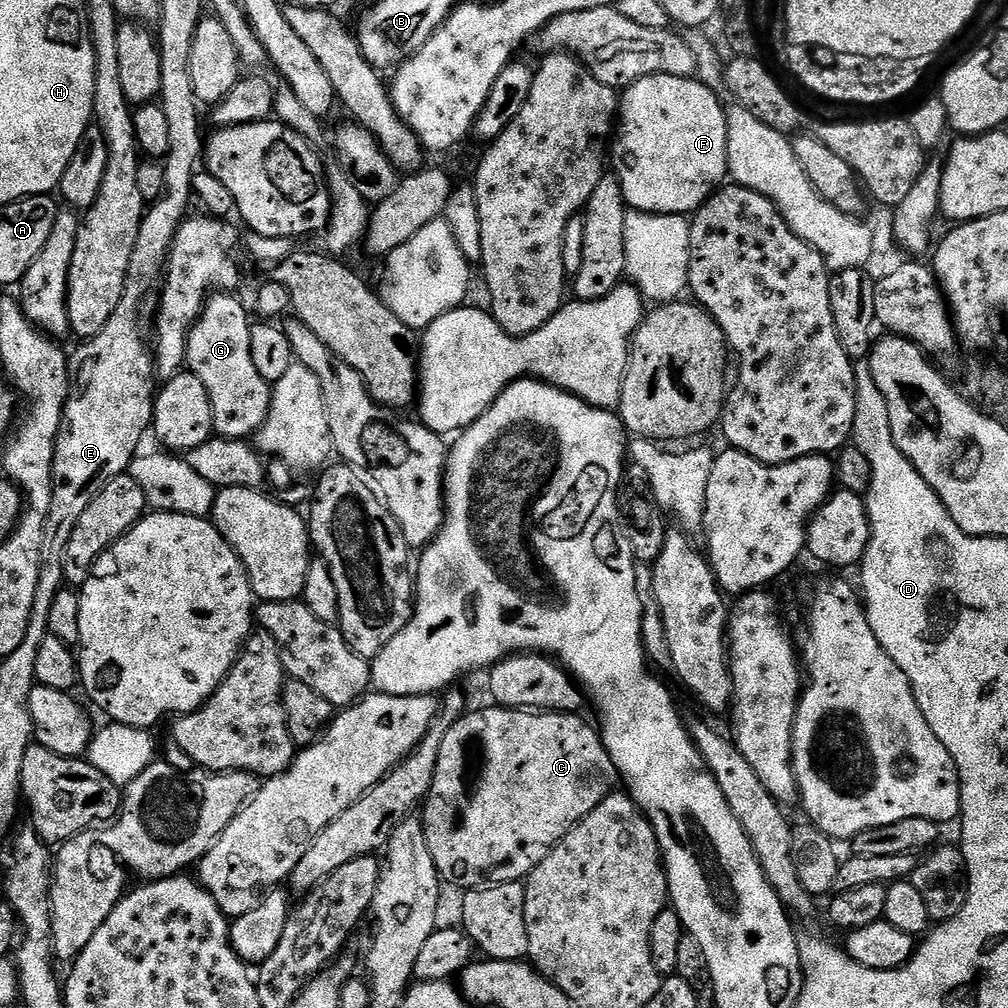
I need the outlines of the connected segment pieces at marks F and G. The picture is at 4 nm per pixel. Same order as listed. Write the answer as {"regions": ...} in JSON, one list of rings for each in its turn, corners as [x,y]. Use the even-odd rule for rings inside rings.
{"regions":[[[[647,76],[642,78],[638,82],[634,82],[626,91],[619,97],[618,100],[618,123],[614,128],[614,139],[610,144],[610,160],[616,163],[616,169],[614,169],[614,175],[617,180],[619,180],[622,186],[622,194],[624,195],[624,203],[629,209],[638,212],[657,212],[663,216],[684,216],[685,214],[695,213],[696,209],[701,208],[703,204],[710,199],[712,193],[716,191],[717,188],[721,187],[725,183],[726,177],[728,176],[728,117],[726,115],[725,105],[720,105],[720,100],[715,96],[713,89],[707,84],[700,83],[699,79],[696,78],[674,78],[673,76]]],[[[218,292],[208,297],[204,309],[188,335],[186,342],[186,368],[201,379],[206,386],[206,394],[210,394],[212,407],[212,430],[215,435],[226,440],[248,440],[255,437],[266,422],[272,406],[273,385],[258,370],[254,370],[254,358],[250,354],[250,334],[253,317],[244,309],[242,301],[232,292]]]]}

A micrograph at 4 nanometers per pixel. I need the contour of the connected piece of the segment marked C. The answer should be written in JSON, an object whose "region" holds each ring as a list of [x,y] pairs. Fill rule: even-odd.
{"region":[[[491,707],[484,708],[481,712],[469,711],[459,720],[455,720],[450,730],[446,730],[446,738],[442,738],[442,750],[438,750],[438,766],[434,774],[434,782],[422,805],[426,846],[430,846],[430,858],[434,858],[434,866],[440,872],[441,881],[448,883],[449,880],[450,883],[457,884],[460,890],[523,881],[544,861],[546,854],[550,854],[550,850],[554,850],[554,846],[558,846],[558,842],[562,842],[562,838],[566,838],[566,834],[570,834],[570,830],[574,830],[574,826],[578,826],[578,822],[582,822],[586,814],[590,814],[590,810],[594,810],[605,798],[612,795],[614,791],[612,783],[618,780],[612,755],[609,754],[603,740],[600,739],[599,731],[593,725],[591,728],[586,721],[579,720],[581,718],[579,715]]]}

